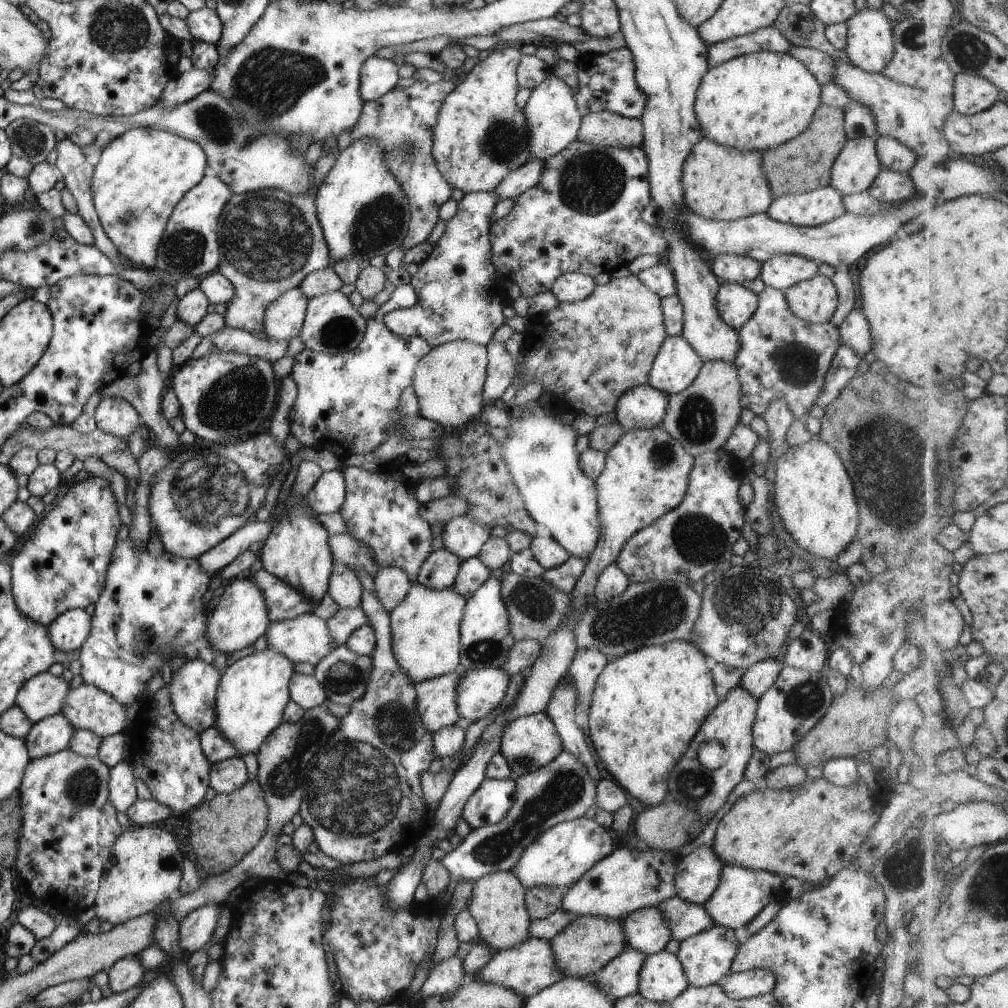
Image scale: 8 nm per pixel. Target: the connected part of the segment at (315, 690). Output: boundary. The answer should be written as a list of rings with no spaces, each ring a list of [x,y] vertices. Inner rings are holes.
[[[292,674],[288,688],[291,700],[304,710],[320,706],[328,699],[324,689],[312,675]]]

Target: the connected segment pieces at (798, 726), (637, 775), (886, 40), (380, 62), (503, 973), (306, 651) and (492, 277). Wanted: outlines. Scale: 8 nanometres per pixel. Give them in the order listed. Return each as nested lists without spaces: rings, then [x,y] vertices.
[[[784,666],[774,684],[758,699],[756,722],[753,726],[755,749],[770,757],[783,751],[790,751],[815,724],[818,724],[834,698],[825,671],[808,672]]]
[[[675,640],[627,652],[606,663],[596,678],[586,732],[614,780],[648,807],[656,806],[667,798],[668,772],[686,753],[706,717],[721,701],[716,694],[712,665],[713,661],[693,642]]]
[[[892,2],[883,8],[864,8],[857,10],[856,14],[847,20],[846,53],[852,65],[869,73],[881,73],[884,67],[892,60],[894,54],[893,26],[899,9]]]
[[[376,55],[367,58],[360,69],[360,94],[364,101],[376,100],[398,84],[399,66]]]
[[[528,937],[528,940],[521,942],[512,950],[494,952],[488,966],[482,972],[478,972],[474,979],[488,982],[488,984],[500,984],[504,988],[512,988],[514,992],[518,992],[520,996],[526,998],[556,984],[563,977],[564,972],[560,972],[560,968],[556,968],[556,958],[549,940]]]
[[[302,613],[292,619],[271,622],[265,632],[268,646],[276,648],[292,662],[318,664],[334,644],[326,620],[315,613]]]
[[[496,192],[465,193],[458,201],[458,210],[454,217],[446,221],[446,230],[434,245],[430,256],[418,265],[418,272],[411,276],[411,284],[416,290],[417,301],[408,308],[393,310],[384,315],[384,324],[398,336],[419,336],[431,347],[453,340],[467,340],[487,346],[498,328],[504,325],[503,307],[507,299],[505,283],[492,264],[490,234],[490,216],[499,202]]]

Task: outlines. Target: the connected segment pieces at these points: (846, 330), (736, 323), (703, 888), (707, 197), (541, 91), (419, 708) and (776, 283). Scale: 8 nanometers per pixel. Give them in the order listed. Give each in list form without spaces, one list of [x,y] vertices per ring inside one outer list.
[[[854,308],[839,326],[840,342],[862,358],[872,350],[872,335],[862,309]]]
[[[736,283],[720,285],[716,300],[721,319],[736,330],[752,318],[758,306],[758,295]]]
[[[710,844],[680,858],[675,864],[676,895],[683,902],[703,906],[716,891],[723,866]]]
[[[700,139],[684,162],[682,186],[689,210],[712,220],[733,221],[766,213],[773,201],[770,184],[764,176],[761,152],[742,152],[716,142]]]
[[[548,73],[547,77],[531,90],[530,97],[523,108],[524,116],[528,120],[528,152],[532,154],[531,160],[548,160],[551,156],[562,152],[568,144],[577,139],[577,134],[583,119],[578,110],[578,105],[574,102],[574,94],[571,87],[564,80]]]
[[[462,665],[450,674],[424,680],[416,685],[416,712],[428,728],[428,732],[438,732],[446,726],[452,726],[460,718],[456,710],[456,686],[460,676],[467,670]]]
[[[776,253],[762,263],[759,278],[768,287],[785,291],[798,282],[816,276],[819,265],[817,261],[800,255]]]

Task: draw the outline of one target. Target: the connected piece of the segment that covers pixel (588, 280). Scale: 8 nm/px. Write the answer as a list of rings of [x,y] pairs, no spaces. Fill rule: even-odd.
[[[567,272],[554,281],[551,291],[560,303],[573,303],[588,298],[594,292],[596,285],[594,277]]]

